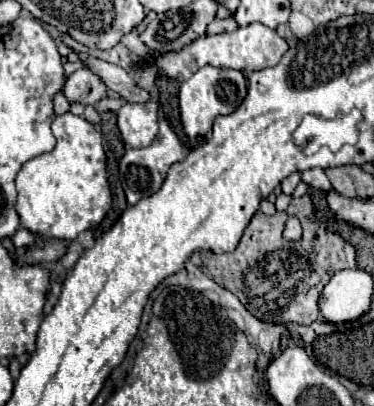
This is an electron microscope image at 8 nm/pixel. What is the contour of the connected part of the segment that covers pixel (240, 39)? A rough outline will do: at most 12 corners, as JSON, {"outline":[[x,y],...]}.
{"outline":[[262,23],[198,37],[162,53],[164,75],[186,81],[204,65],[242,73],[278,65],[288,43]]}

